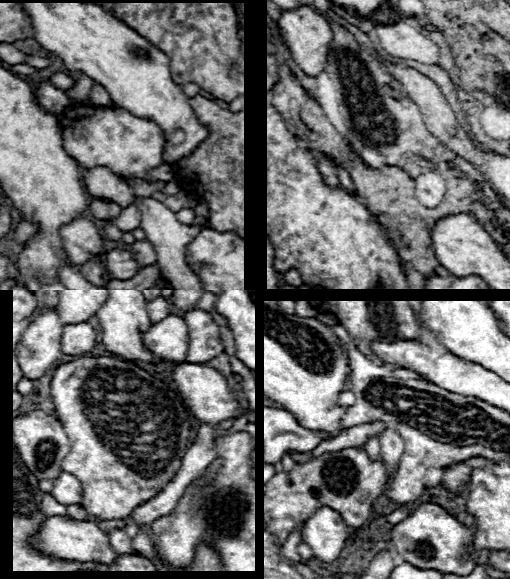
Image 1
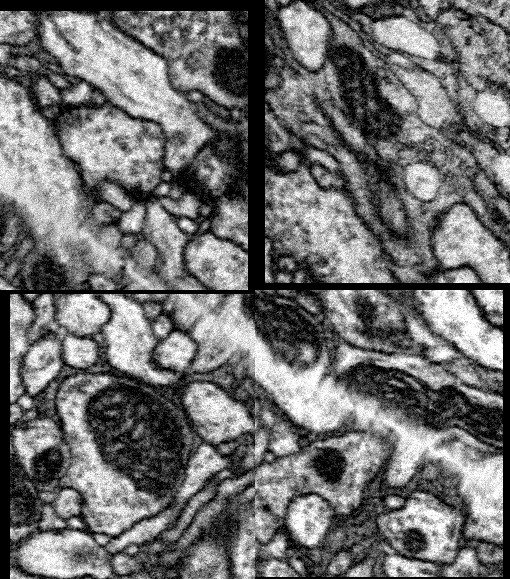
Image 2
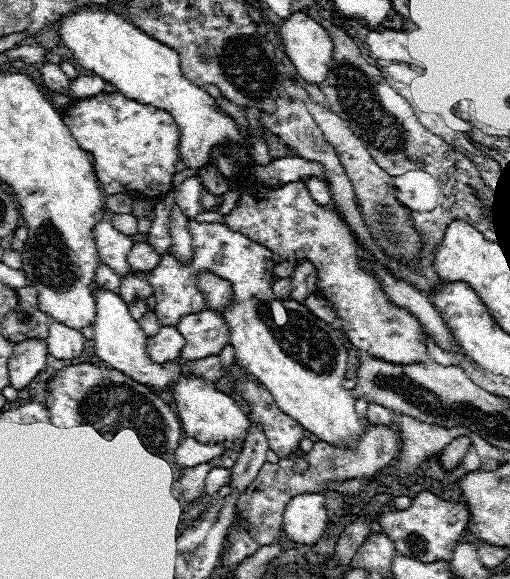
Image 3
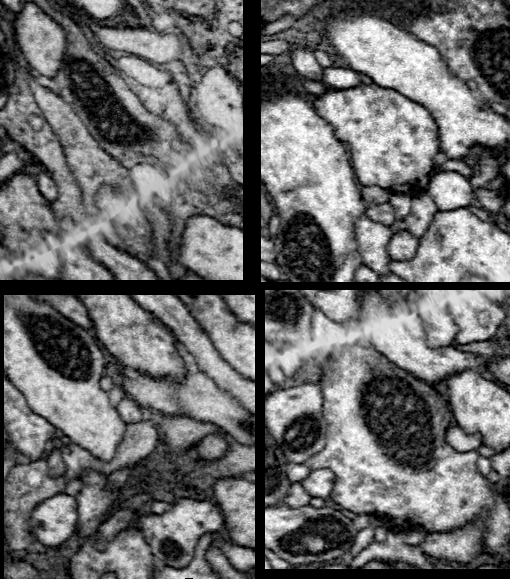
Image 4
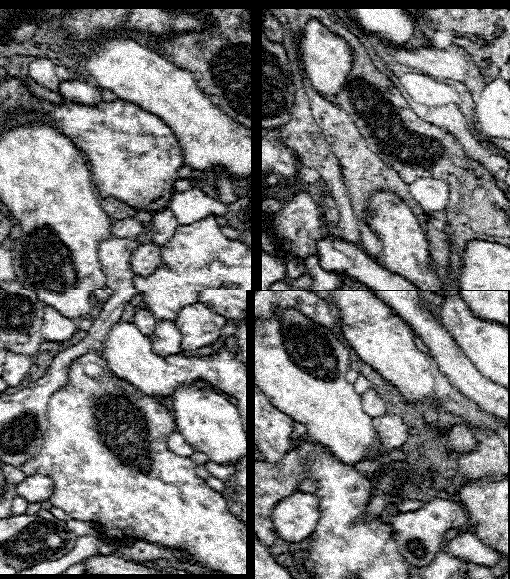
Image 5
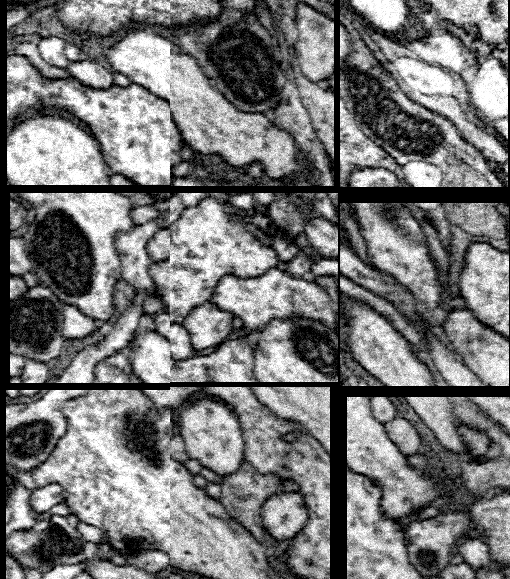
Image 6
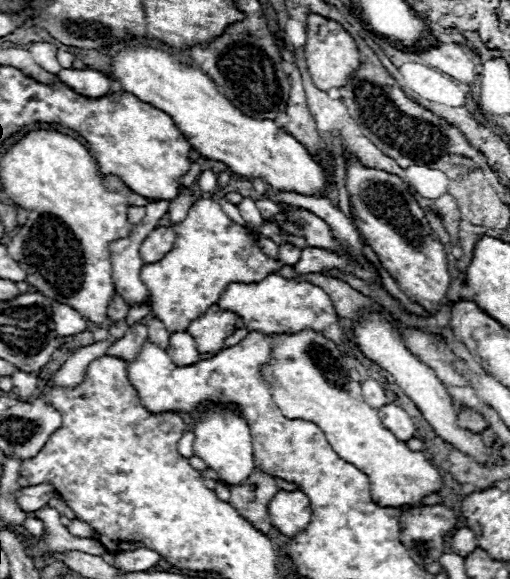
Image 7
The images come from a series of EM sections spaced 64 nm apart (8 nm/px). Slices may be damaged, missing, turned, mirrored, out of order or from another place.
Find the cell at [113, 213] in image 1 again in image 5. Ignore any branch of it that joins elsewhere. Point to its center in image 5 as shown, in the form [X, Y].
[119, 211]

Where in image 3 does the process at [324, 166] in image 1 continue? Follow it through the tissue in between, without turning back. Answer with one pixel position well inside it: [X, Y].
[321, 192]

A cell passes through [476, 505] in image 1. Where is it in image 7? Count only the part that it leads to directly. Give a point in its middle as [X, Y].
[509, 524]

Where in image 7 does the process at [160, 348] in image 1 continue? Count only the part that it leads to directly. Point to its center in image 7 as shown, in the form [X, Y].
[182, 348]

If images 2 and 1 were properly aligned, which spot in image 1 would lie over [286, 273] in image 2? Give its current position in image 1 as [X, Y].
[293, 282]

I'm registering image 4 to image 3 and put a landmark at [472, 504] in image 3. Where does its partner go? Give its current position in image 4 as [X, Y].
[225, 507]

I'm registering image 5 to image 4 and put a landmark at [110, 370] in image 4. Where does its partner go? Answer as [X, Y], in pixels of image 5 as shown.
[354, 368]

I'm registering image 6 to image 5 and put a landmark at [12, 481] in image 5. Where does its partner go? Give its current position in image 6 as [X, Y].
[28, 490]

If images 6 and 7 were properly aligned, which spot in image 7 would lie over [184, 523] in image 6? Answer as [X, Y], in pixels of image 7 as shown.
[194, 522]

